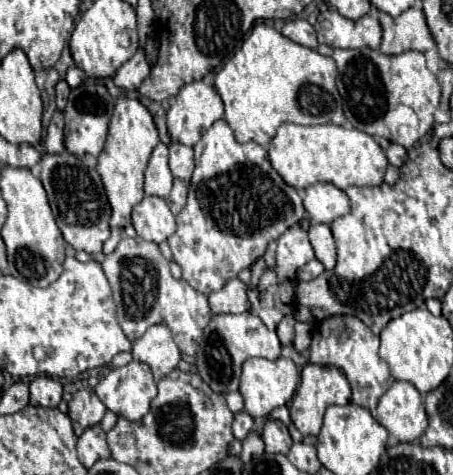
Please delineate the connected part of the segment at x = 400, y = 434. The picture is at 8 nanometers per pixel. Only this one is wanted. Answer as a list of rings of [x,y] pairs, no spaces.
[[[394,382],[376,412],[376,420],[400,442],[416,442],[428,428],[424,400],[410,382]]]

